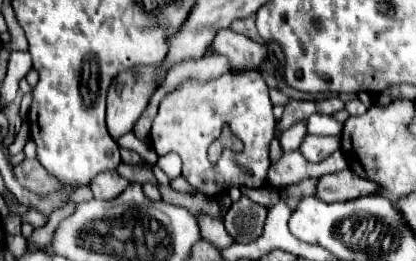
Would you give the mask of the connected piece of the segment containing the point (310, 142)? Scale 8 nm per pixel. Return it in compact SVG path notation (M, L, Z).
M307 133L299 151L301 155L311 163L321 163L325 157L329 157L333 151L339 149L339 137L317 137Z

